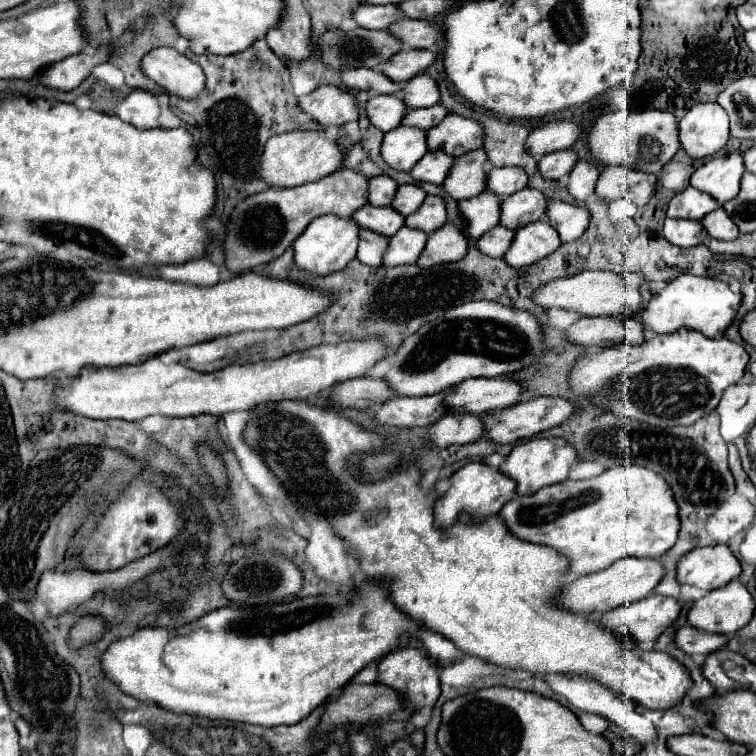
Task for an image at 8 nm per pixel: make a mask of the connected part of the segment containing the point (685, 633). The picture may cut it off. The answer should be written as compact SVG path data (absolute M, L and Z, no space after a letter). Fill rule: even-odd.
M688 625L678 627L672 637L674 637L674 645L678 649L682 649L684 653L692 655L692 657L708 655L710 651L716 651L716 649L724 647L726 641L728 641L728 637L724 637L724 635L704 633L700 629L692 629Z

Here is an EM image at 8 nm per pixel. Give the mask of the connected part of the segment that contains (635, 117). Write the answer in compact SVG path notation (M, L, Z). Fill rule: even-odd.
M620 109L598 117L588 133L588 149L598 165L622 165L632 171L656 175L680 149L678 123L668 111L648 109L634 113L628 109Z

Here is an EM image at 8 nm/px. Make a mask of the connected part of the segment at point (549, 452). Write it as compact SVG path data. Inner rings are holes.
M528 439L524 443L518 443L510 455L500 465L500 473L506 477L512 477L516 481L516 493L518 495L534 495L538 489L560 483L568 477L568 471L572 463L576 461L576 449L560 439Z

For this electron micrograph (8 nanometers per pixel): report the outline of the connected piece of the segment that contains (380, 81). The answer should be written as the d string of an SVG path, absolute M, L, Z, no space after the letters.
M366 67L342 71L342 85L346 85L348 89L362 89L368 93L374 91L374 93L386 93L386 95L402 91L400 83L394 83L382 73L374 69L366 69Z

